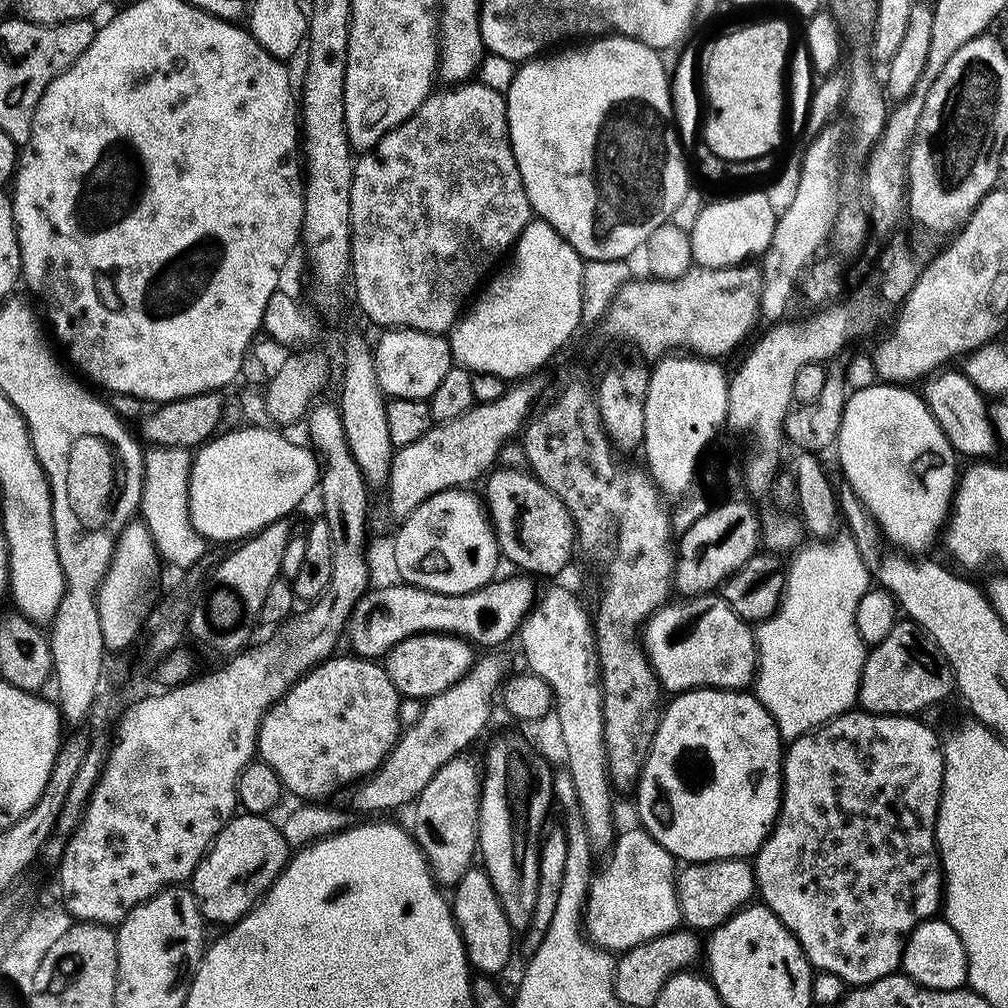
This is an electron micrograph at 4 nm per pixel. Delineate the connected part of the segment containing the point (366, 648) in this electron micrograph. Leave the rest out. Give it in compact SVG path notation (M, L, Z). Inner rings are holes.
M516 574L520 576L508 576L505 580L500 580L501 578L493 579L491 582L483 584L478 590L473 592L467 592L466 594L442 594L441 592L432 592L428 588L422 588L414 584L399 583L392 586L386 586L385 588L369 587L368 590L356 601L356 605L353 606L351 614L348 616L348 623L346 625L346 640L352 643L351 651L357 656L362 656L365 658L380 658L383 657L387 652L394 647L398 642L402 642L408 636L416 636L420 632L442 632L445 634L451 634L453 636L463 636L467 638L473 645L481 646L480 644L485 644L485 649L492 650L495 644L504 644L508 639L515 637L517 635L518 629L524 617L532 608L534 603L534 593L532 594L532 584L527 575Z

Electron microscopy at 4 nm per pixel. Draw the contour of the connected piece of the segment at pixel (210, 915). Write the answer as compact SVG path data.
M236 814L212 840L190 881L205 921L231 926L256 907L290 859L290 845L264 814Z

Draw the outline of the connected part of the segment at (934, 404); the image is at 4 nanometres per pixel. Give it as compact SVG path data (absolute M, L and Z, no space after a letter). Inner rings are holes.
M937 370L923 381L922 395L928 403L928 409L934 414L938 426L946 434L953 448L961 457L988 458L992 451L997 451L996 433L988 417L988 404L982 393L967 380L963 371L946 372Z

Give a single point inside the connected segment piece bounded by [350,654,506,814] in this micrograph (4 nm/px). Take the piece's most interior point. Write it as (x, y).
(453, 718)

